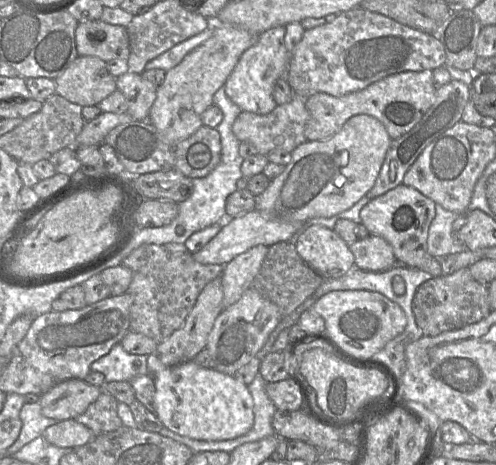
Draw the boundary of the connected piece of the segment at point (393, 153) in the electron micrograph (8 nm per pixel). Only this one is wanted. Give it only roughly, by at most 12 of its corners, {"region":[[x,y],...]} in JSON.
{"region":[[470,87],[437,88],[417,124],[391,139],[373,199],[402,184],[422,151],[462,120]]}

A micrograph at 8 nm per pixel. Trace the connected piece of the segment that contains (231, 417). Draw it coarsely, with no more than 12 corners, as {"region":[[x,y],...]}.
{"region":[[193,360],[150,374],[154,412],[192,439],[248,433],[253,398]]}

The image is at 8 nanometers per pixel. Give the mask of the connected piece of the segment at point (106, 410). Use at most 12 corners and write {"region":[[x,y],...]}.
{"region":[[103,390],[75,420],[97,437],[123,426]]}

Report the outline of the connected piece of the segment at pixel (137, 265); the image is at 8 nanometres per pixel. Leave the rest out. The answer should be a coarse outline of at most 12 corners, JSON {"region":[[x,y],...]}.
{"region":[[142,244],[129,329],[158,344],[184,324],[224,265]]}

